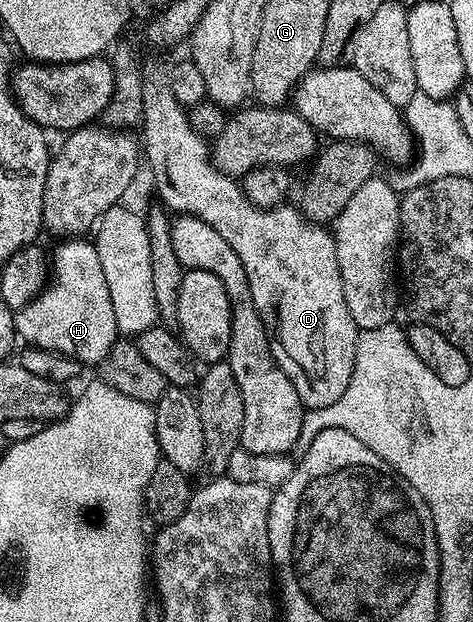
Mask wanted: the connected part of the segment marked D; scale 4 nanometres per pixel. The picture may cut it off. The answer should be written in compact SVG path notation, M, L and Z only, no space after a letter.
M146 62L141 76L143 77L143 113L139 124L139 135L143 140L144 158L146 160L149 158L149 167L153 170L153 179L157 182L157 191L161 194L162 200L160 199L160 202L170 212L194 215L203 221L207 221L207 225L211 225L211 229L215 229L215 233L219 233L219 237L223 237L223 241L227 241L227 245L231 245L231 249L235 249L235 257L239 257L239 261L243 261L243 273L247 273L247 285L251 285L251 297L255 297L255 309L259 309L259 317L265 326L265 332L271 345L271 353L283 369L283 373L287 373L291 385L295 385L295 393L299 393L302 405L311 411L323 409L327 405L335 405L335 401L339 401L339 397L343 397L343 392L347 390L347 385L351 381L351 369L355 369L355 345L357 344L359 329L351 317L351 309L347 309L347 297L343 297L343 277L339 273L339 257L335 249L332 230L328 226L312 223L301 212L300 206L260 207L252 203L246 197L245 190L241 188L240 182L234 176L225 175L218 171L217 166L213 164L211 147L206 136L194 131L193 126L189 124L188 110L181 106L181 102L175 97L175 93L171 93L166 68L164 66L161 68L157 63L148 64Z

